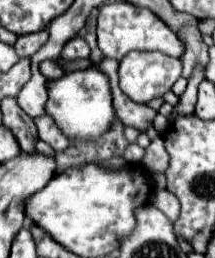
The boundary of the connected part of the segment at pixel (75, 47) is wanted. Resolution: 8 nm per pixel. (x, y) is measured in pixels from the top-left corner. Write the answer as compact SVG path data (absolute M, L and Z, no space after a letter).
M73 37L73 39L69 39L67 43L65 43L65 47L63 47L63 51L61 51L61 57L63 59L77 59L77 57L89 57L89 45L85 43L85 39L81 39L81 37Z

